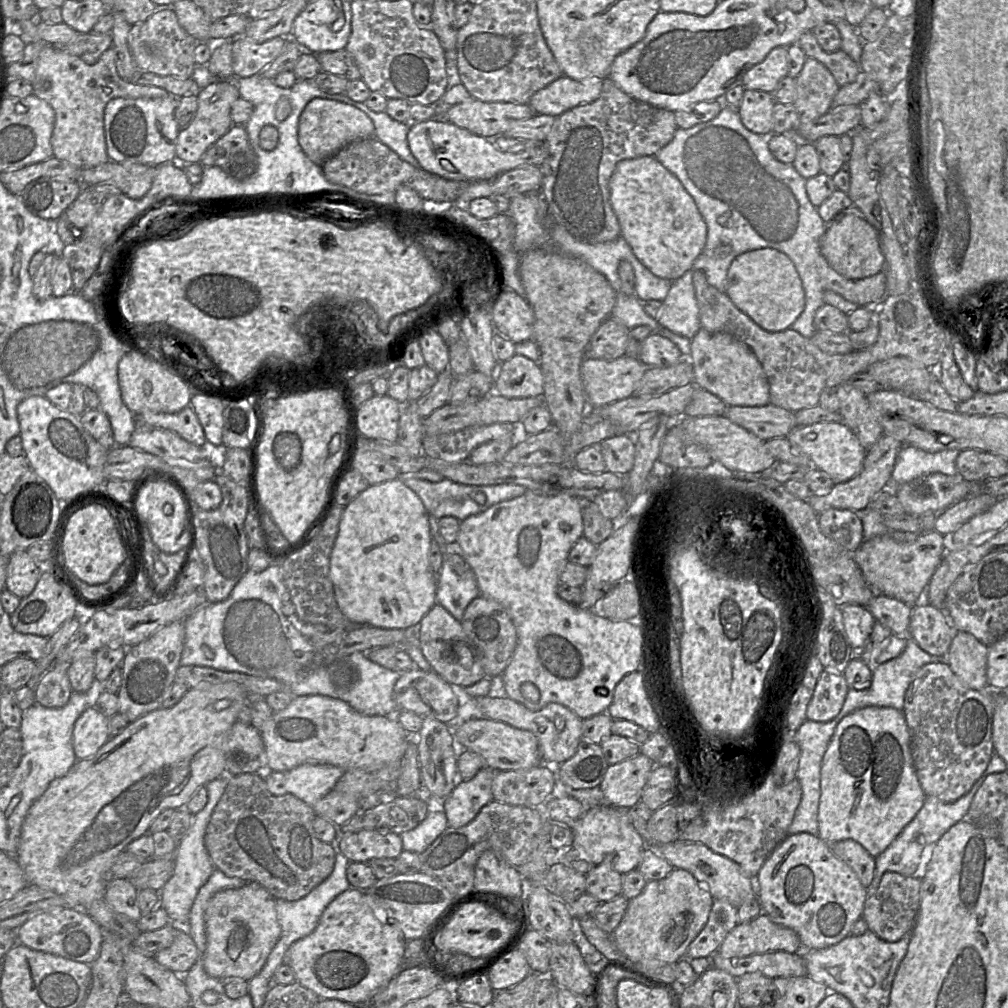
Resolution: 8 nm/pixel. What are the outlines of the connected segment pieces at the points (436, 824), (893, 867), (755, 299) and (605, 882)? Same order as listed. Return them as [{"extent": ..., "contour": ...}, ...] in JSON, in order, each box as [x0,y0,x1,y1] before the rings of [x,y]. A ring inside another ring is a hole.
[{"extent":[400,801,449,854],"contour":[[[432,801],[432,807],[426,818],[414,829],[400,835],[404,850],[418,854],[424,852],[449,826],[439,802]]]},{"extent":[867,752,1007,890],"contour":[[[994,752],[985,772],[975,782],[971,790],[958,800],[943,802],[935,796],[927,796],[916,816],[905,826],[896,839],[881,854],[875,857],[874,876],[867,890],[876,890],[885,872],[896,872],[903,876],[915,877],[923,850],[930,844],[936,844],[953,825],[965,819],[976,792],[987,776],[1005,771],[1007,771],[1006,762]]]},{"extent":[726,248,805,332],"contour":[[[774,248],[750,250],[737,256],[727,272],[726,294],[740,311],[769,332],[789,329],[805,308],[805,292],[794,263]]]},{"extent":[585,865,622,902],"contour":[[[595,865],[585,875],[586,893],[599,902],[607,902],[622,894],[622,875],[606,865]]]}]

